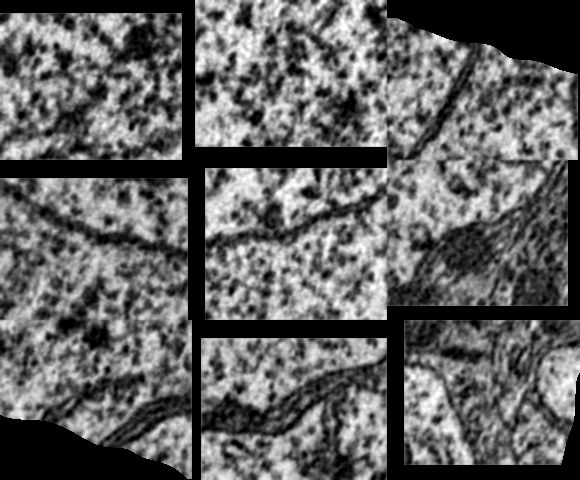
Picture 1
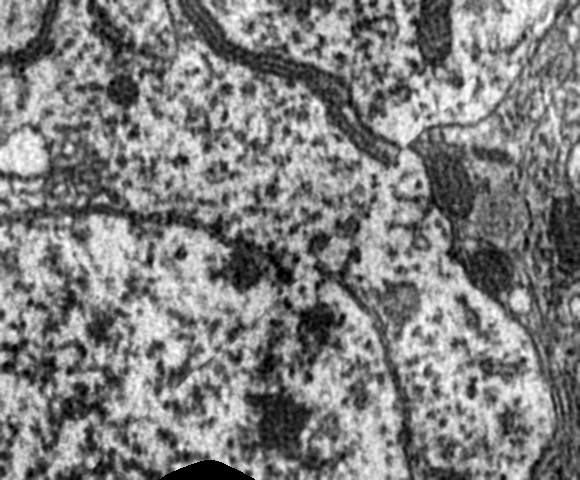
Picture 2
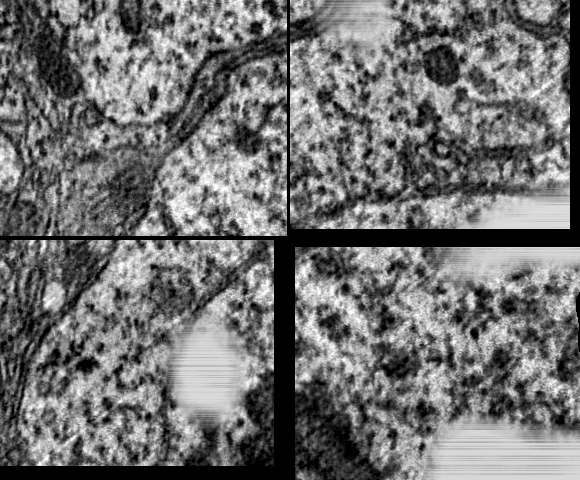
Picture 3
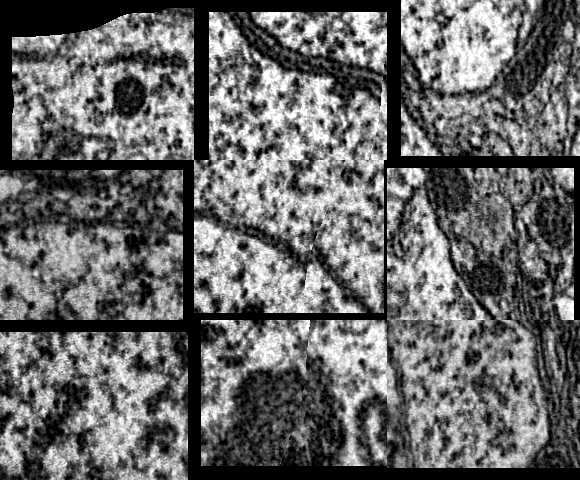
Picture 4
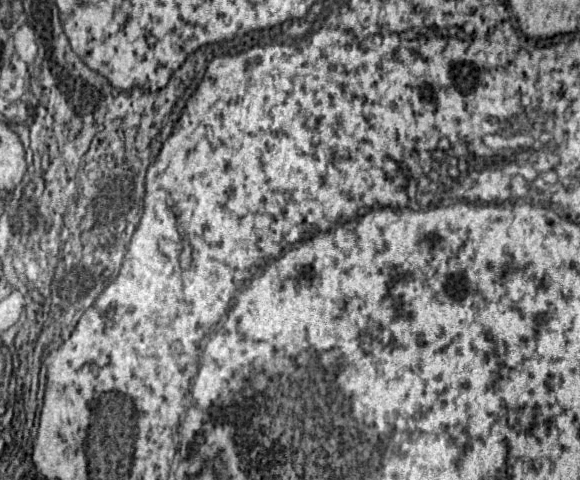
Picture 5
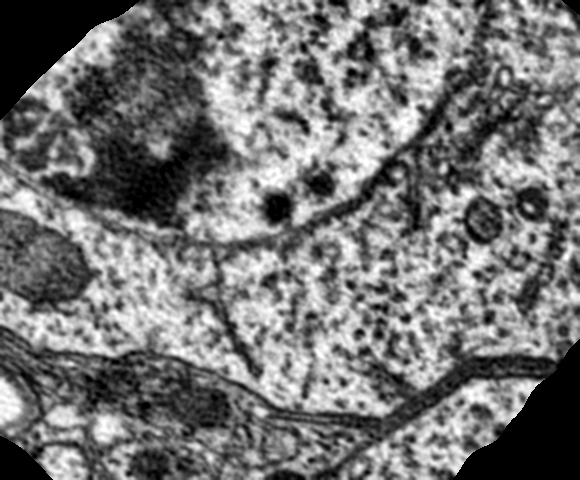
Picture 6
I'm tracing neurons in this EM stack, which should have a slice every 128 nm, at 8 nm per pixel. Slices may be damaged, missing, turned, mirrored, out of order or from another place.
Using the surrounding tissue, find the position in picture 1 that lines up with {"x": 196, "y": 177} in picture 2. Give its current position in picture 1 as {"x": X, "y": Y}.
{"x": 181, "y": 300}

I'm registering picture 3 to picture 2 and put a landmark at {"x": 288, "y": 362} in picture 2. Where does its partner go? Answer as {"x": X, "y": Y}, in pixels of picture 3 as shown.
{"x": 306, "y": 379}

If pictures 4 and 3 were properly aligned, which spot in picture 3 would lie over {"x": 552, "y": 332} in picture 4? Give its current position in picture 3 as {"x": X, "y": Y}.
{"x": 14, "y": 341}

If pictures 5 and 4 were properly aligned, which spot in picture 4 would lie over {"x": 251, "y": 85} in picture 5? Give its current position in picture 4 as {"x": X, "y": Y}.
{"x": 340, "y": 108}

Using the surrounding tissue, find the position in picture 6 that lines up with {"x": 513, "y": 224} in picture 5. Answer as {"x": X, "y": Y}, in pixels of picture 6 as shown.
{"x": 443, "y": 75}

